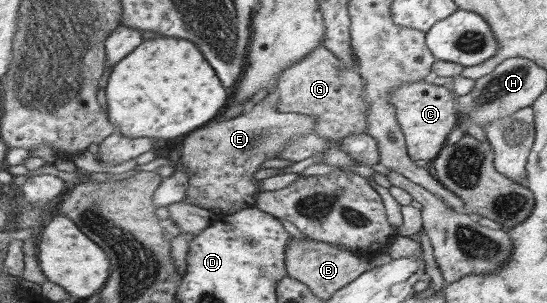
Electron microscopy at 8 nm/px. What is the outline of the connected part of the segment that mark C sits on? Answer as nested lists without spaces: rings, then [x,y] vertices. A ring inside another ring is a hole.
[[[419,80],[403,84],[391,94],[389,103],[393,103],[397,109],[397,121],[401,123],[409,157],[413,161],[434,161],[446,145],[449,133],[459,125],[461,119],[452,93],[450,85],[433,85]]]

